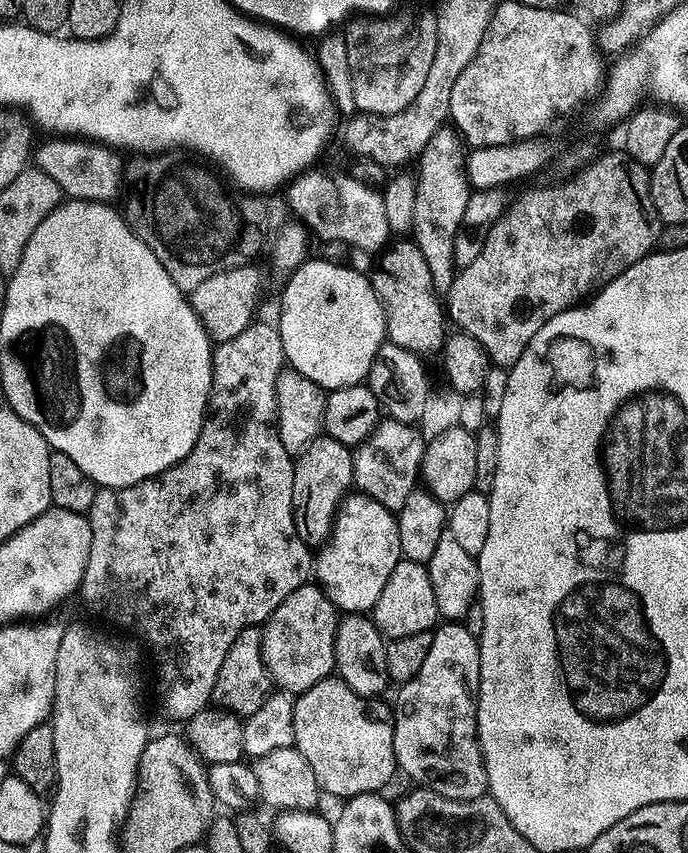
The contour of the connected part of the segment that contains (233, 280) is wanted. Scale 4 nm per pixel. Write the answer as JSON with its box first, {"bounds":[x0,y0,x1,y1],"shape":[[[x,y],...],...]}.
{"bounds":[190,263,264,344],"shape":[[[255,263],[243,264],[241,268],[214,274],[214,278],[206,278],[206,282],[194,286],[190,294],[192,308],[208,331],[209,340],[216,344],[230,342],[230,338],[242,334],[242,330],[246,330],[257,319],[256,307],[259,306],[260,295],[264,292],[264,276],[256,267]]]}

